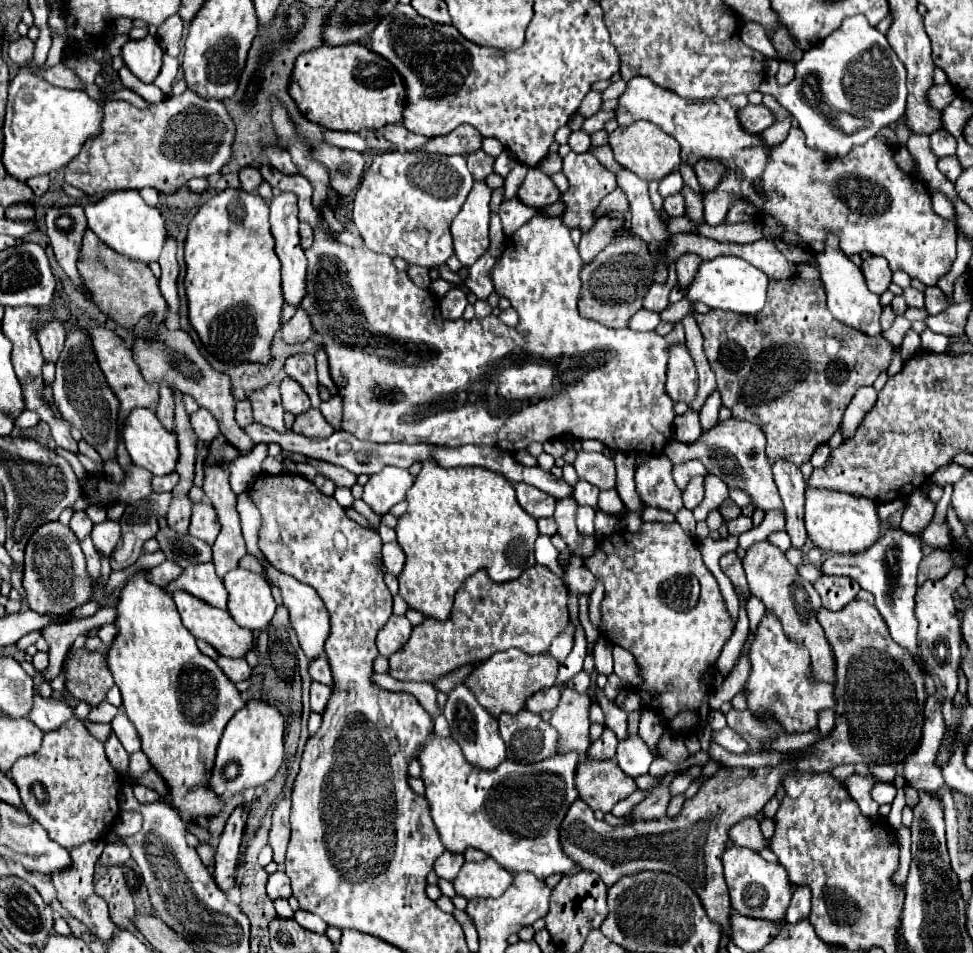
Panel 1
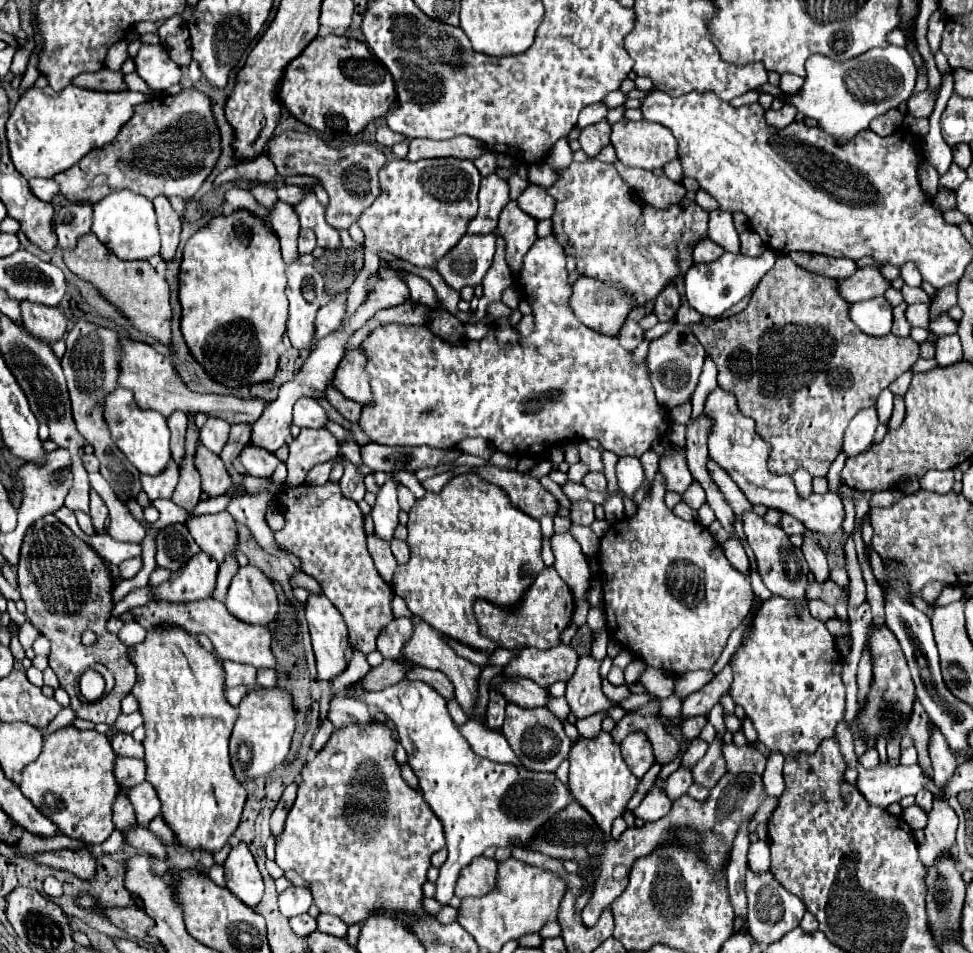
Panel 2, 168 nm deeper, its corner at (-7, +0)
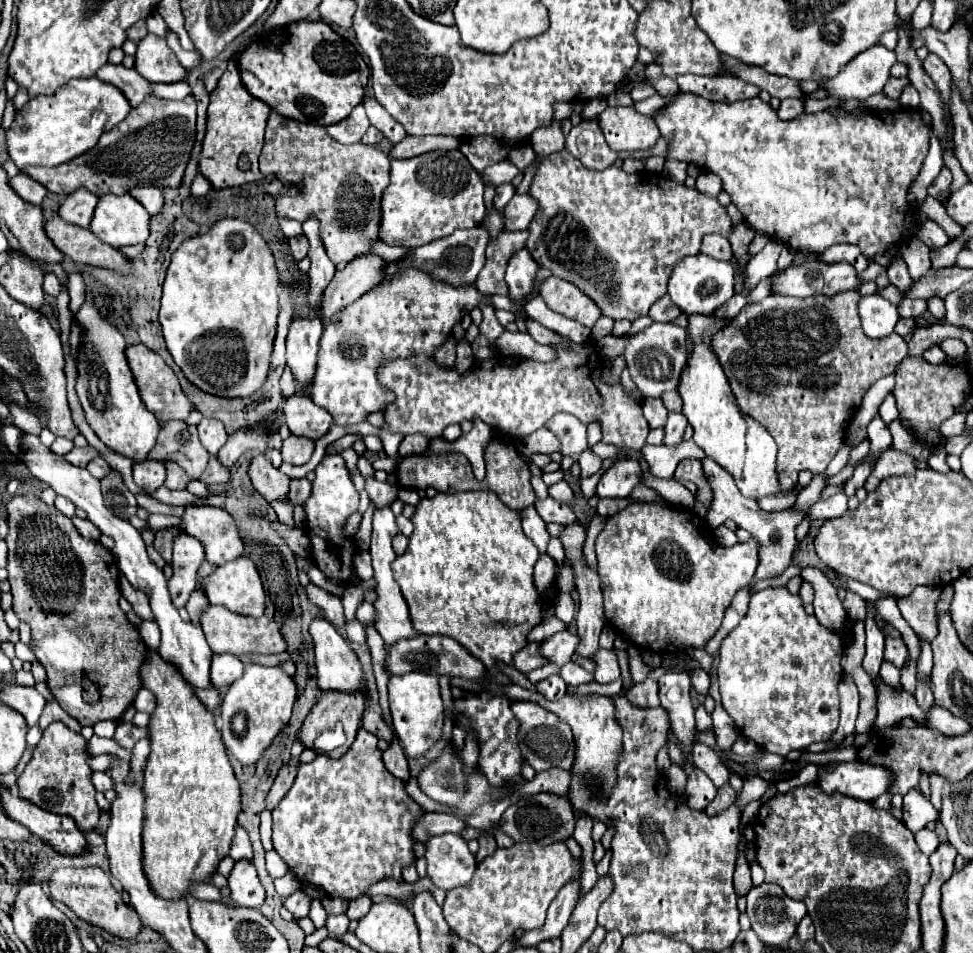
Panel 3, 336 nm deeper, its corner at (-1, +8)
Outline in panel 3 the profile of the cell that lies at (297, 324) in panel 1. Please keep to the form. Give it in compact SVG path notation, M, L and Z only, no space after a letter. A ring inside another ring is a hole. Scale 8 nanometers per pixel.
M367 254L349 262L345 270L339 270L323 294L323 320L327 322L329 316L333 316L333 312L339 312L341 308L345 308L345 304L351 304L367 290L371 290L375 284L379 284L383 280L385 268L387 262L381 256Z

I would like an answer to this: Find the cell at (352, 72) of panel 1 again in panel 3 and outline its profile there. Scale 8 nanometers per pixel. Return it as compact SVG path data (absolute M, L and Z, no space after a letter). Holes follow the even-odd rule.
M301 20L297 24L289 24L285 32L287 32L287 38L279 46L271 46L271 44L265 44L263 40L255 40L237 54L237 68L241 72L243 86L251 92L251 96L259 98L281 116L293 118L297 122L331 126L347 118L351 110L357 104L361 104L365 96L365 86L369 80L369 68L361 58L361 54L343 36L335 34L329 24L321 20L317 22Z

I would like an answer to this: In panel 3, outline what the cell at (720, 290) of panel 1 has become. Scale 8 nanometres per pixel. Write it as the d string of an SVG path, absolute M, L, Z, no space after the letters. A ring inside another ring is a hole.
M695 254L683 258L675 264L673 274L667 284L667 294L671 296L673 304L681 308L685 314L711 314L721 304L725 304L733 294L733 266L723 260L715 260L705 254Z

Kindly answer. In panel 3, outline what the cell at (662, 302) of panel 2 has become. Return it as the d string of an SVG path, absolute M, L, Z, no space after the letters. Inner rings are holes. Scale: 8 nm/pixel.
M665 294L661 300L657 300L657 302L651 306L651 310L649 310L649 316L653 318L653 322L671 322L671 320L675 320L679 314L681 314L681 310L679 310L675 304L671 304L671 300L669 300L667 294Z

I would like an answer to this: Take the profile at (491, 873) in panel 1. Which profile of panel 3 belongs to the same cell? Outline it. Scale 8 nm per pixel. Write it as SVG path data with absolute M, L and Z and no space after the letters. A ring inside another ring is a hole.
M459 834L431 836L425 842L425 860L429 880L443 890L467 884L477 868L475 856Z

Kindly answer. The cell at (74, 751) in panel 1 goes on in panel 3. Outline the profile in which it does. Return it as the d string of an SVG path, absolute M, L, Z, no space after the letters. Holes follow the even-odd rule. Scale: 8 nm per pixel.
M53 722L43 732L41 742L35 746L35 754L19 776L17 786L21 798L47 812L71 816L83 832L89 832L99 820L99 806L95 802L95 788L91 784L91 768L87 766L89 754L85 752L85 744L87 742L79 732L69 730L63 722Z

